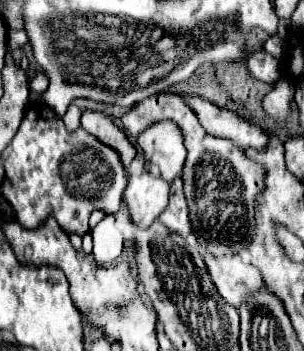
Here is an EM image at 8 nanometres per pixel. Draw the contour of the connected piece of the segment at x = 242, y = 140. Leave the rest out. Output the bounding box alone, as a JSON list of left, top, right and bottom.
[180,93,266,151]

